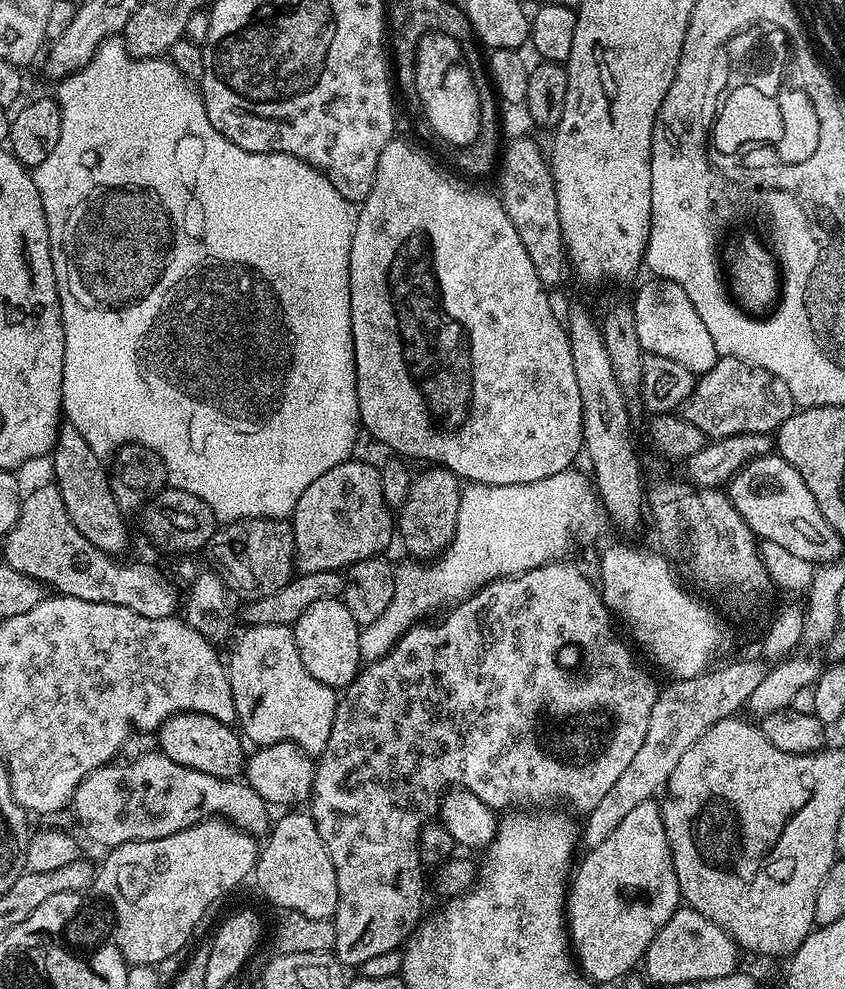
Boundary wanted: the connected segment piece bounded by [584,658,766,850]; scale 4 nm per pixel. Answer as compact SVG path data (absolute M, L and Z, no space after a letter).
M754 658L738 660L722 668L718 666L709 669L694 678L676 678L657 693L654 707L650 712L650 722L647 724L646 738L638 748L638 753L608 792L606 800L587 815L588 824L584 830L587 849L591 850L601 845L622 819L633 815L639 809L637 807L657 791L658 794L667 785L682 755L714 722L737 715L739 708L745 707L765 671L765 663L760 662Z

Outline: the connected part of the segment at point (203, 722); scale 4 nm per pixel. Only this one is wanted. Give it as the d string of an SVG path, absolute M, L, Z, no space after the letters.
M180 712L168 717L158 729L159 751L166 758L202 774L236 778L246 764L246 751L225 721L208 712Z

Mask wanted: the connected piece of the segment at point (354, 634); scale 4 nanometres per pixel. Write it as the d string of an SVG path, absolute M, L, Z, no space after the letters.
M343 599L319 600L312 606L306 606L303 614L291 625L291 629L302 666L314 678L318 678L318 682L334 690L343 690L352 683L362 664L361 629Z

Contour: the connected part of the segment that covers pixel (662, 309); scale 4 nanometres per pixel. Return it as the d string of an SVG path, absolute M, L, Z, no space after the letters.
M659 278L649 281L649 284L644 284L637 290L636 304L631 305L636 316L638 342L645 353L670 358L689 368L693 374L703 374L711 370L718 359L714 338L710 338L706 322L698 318L698 310L694 310L694 302L690 302L684 285Z

